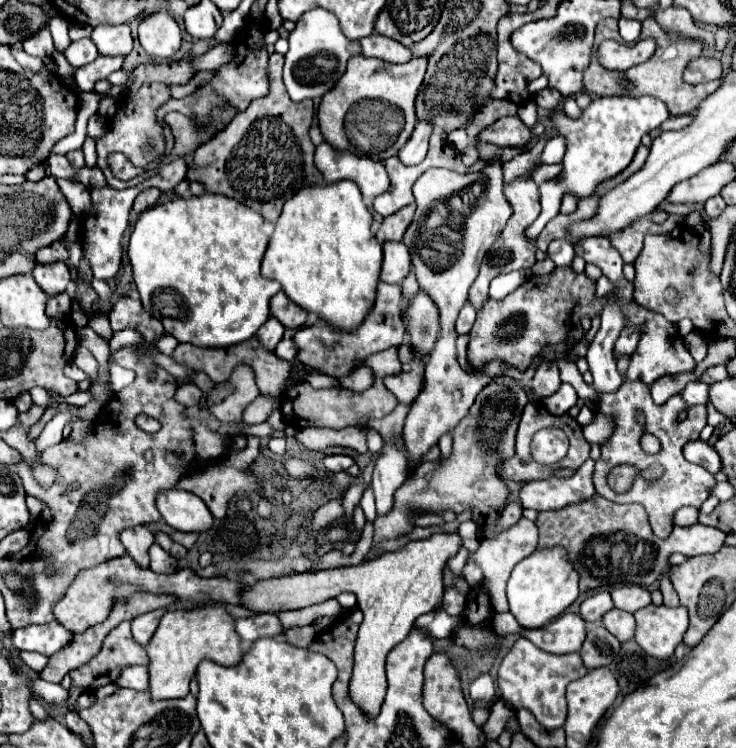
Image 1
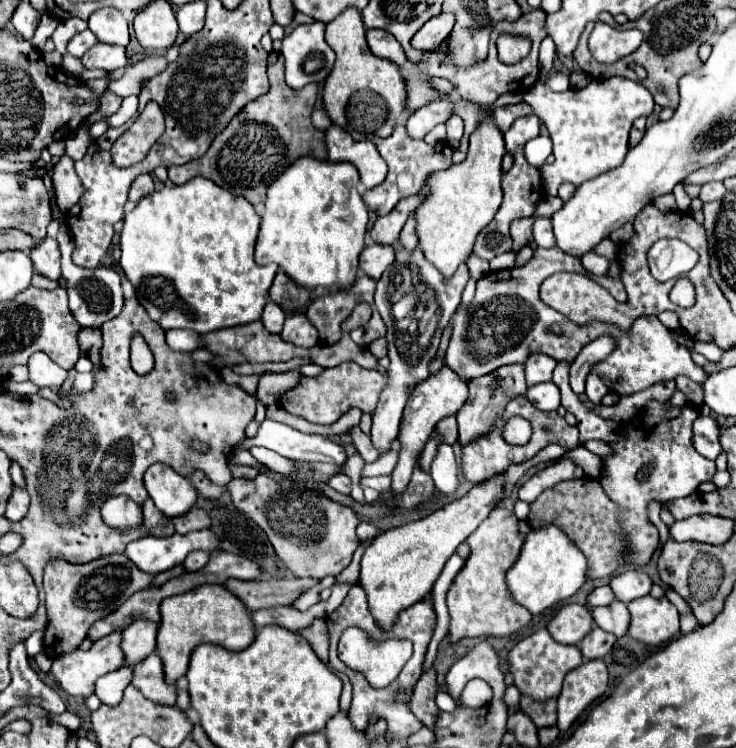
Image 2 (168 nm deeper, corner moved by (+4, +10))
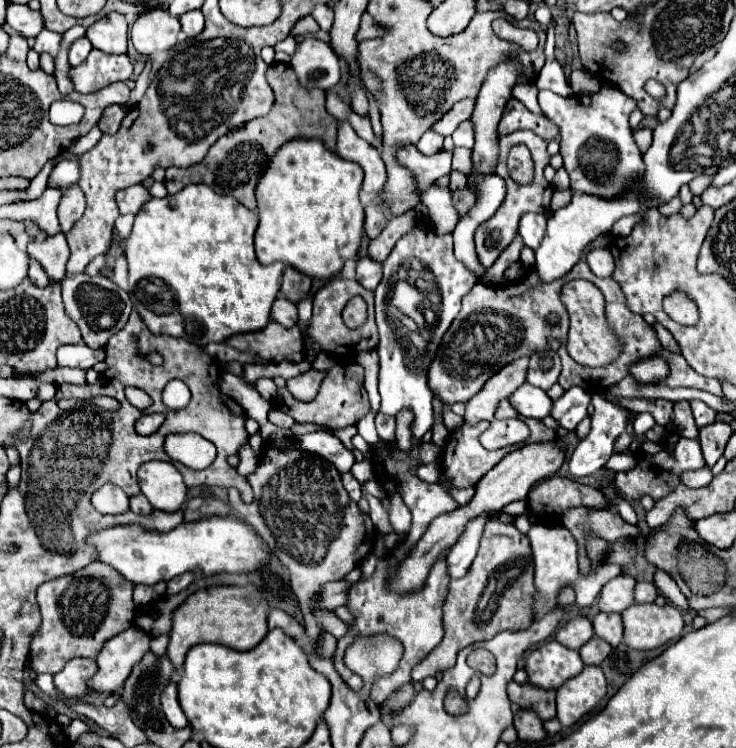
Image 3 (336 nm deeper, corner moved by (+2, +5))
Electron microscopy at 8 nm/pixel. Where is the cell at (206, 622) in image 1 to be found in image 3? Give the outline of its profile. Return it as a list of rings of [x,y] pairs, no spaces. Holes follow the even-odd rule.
[[[216,585],[208,589],[200,589],[192,593],[178,611],[172,613],[172,631],[168,643],[168,659],[172,661],[174,669],[180,671],[184,665],[184,657],[190,647],[198,643],[220,643],[236,651],[250,651],[254,649],[264,635],[268,633],[266,613],[268,603],[262,593],[254,585]]]

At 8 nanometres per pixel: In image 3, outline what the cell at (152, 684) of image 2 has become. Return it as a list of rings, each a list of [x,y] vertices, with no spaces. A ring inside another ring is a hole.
[[[168,681],[168,685],[164,687],[162,695],[160,695],[160,705],[162,705],[162,711],[166,715],[166,719],[170,721],[172,727],[186,727],[188,725],[188,719],[178,703],[178,685],[176,681]]]

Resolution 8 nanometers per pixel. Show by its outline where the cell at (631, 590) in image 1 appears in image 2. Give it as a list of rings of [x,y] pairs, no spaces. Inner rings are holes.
[[[626,570],[610,580],[610,588],[614,590],[620,602],[632,602],[640,596],[646,596],[652,588],[652,580],[642,570]]]

